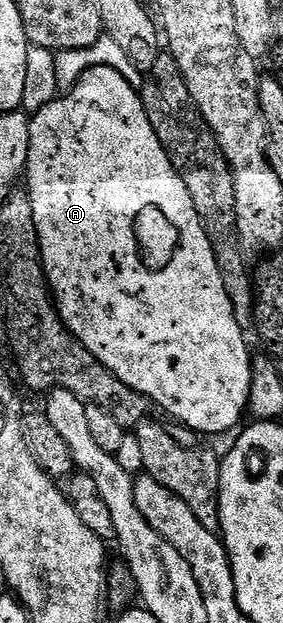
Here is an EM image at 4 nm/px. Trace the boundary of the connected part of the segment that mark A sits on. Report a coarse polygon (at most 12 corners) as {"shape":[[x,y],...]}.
{"shape":[[97,65],[30,117],[66,327],[198,433],[251,350],[187,178]]}

